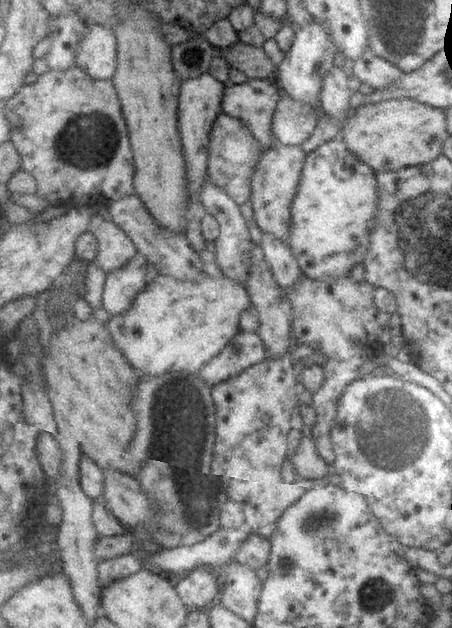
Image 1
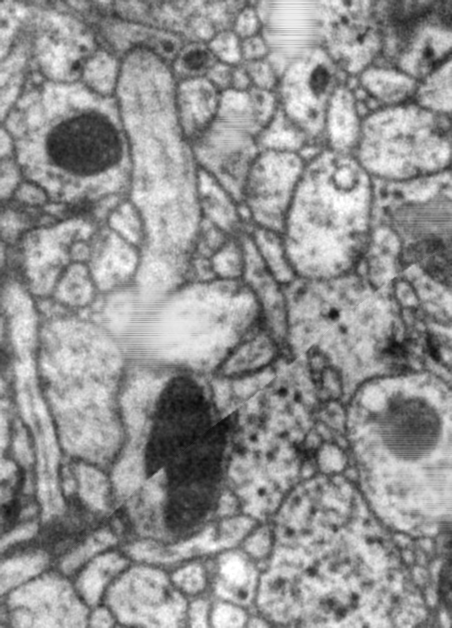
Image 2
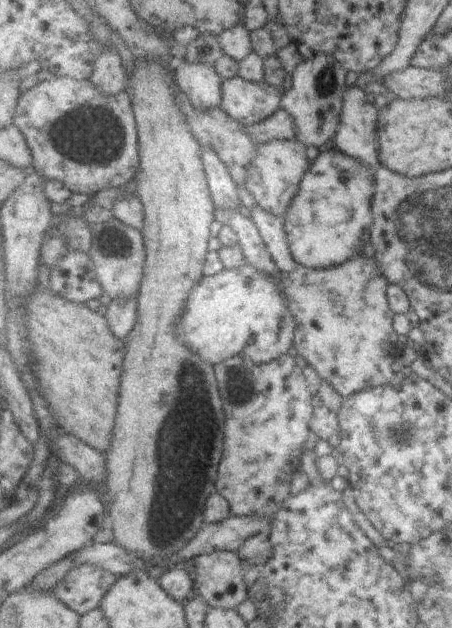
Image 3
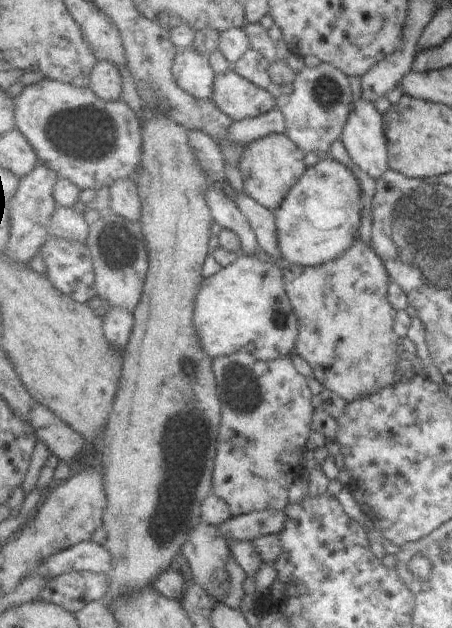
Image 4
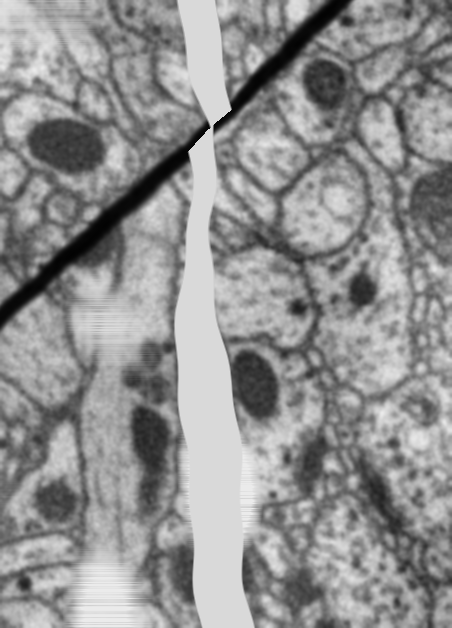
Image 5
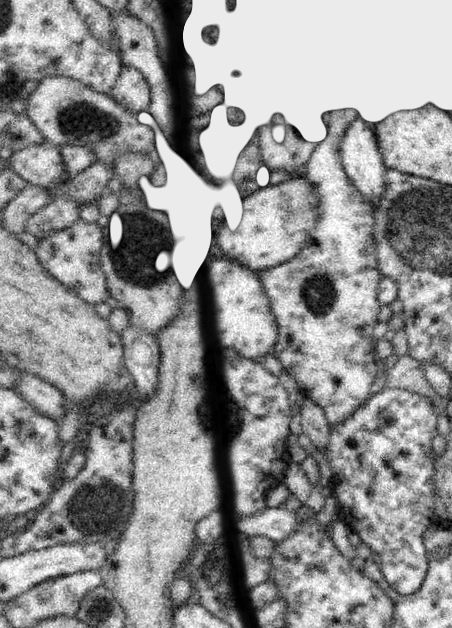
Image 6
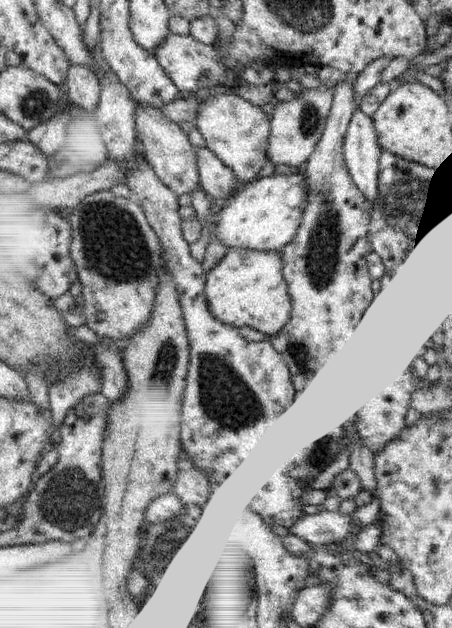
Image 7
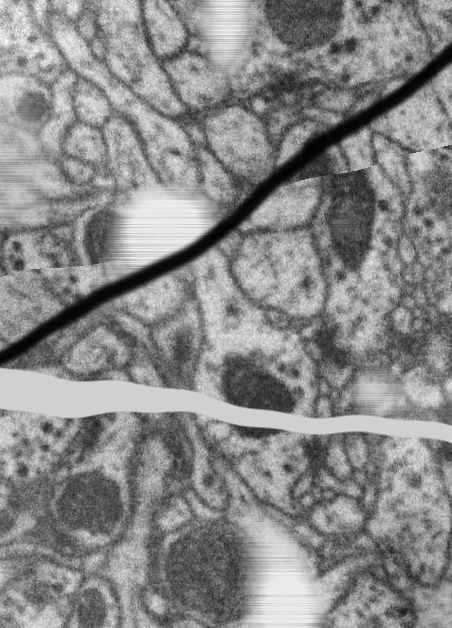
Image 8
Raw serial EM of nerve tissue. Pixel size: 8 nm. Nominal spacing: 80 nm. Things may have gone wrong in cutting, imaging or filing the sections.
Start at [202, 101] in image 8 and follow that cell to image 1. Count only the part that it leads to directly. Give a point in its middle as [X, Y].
[255, 102]

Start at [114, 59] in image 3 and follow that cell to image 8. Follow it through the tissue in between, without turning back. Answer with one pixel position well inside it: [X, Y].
[94, 107]

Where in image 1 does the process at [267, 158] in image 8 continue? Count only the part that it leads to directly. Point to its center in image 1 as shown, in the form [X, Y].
[276, 183]

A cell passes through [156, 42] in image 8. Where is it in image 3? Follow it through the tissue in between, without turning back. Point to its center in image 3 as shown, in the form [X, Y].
[202, 83]

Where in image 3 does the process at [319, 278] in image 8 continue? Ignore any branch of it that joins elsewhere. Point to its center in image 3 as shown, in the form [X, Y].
[242, 312]

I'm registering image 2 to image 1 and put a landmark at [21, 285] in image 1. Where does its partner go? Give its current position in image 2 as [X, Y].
[24, 294]

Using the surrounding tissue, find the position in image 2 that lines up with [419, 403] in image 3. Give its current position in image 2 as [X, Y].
[427, 397]

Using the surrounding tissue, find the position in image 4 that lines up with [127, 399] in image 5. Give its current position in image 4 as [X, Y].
[162, 407]

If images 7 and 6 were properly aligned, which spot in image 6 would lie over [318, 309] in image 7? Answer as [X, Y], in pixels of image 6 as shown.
[317, 330]

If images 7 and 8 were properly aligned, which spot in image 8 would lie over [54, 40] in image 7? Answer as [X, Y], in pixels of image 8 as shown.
[59, 43]

